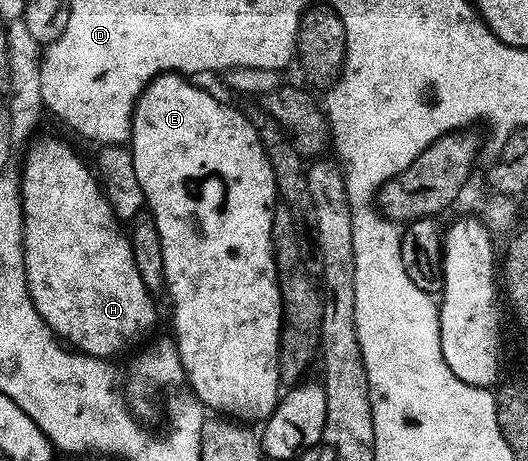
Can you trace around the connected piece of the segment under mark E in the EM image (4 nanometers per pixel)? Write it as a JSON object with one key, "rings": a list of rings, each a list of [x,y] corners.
{"rings":[[[163,72],[151,77],[148,85],[142,89],[138,102],[134,105],[134,117],[130,119],[130,140],[128,149],[131,152],[132,163],[136,168],[136,178],[143,189],[145,205],[154,218],[156,228],[160,232],[160,244],[164,252],[164,276],[170,294],[170,302],[174,305],[173,337],[178,344],[182,367],[186,369],[186,382],[193,397],[202,403],[207,411],[241,420],[246,424],[261,423],[269,418],[280,401],[280,379],[278,377],[278,353],[282,348],[282,297],[278,287],[278,273],[274,263],[274,241],[272,240],[272,224],[274,223],[274,208],[276,191],[272,168],[266,159],[262,141],[252,124],[246,119],[240,109],[233,110],[225,106],[218,98],[213,98],[206,90],[193,86],[193,81],[187,80],[181,74]]]}

